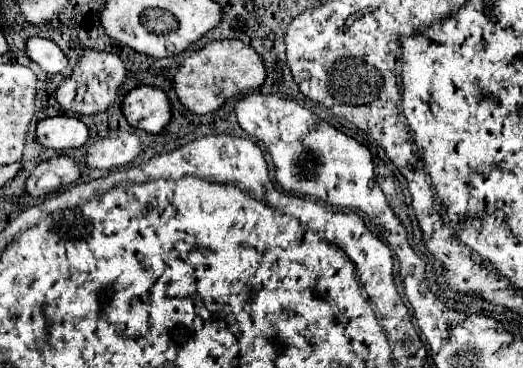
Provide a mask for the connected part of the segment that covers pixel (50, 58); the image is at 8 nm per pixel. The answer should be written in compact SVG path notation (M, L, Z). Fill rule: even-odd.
M30 36L26 40L26 56L46 74L60 74L68 66L68 58L62 54L62 50L52 40L40 36Z

